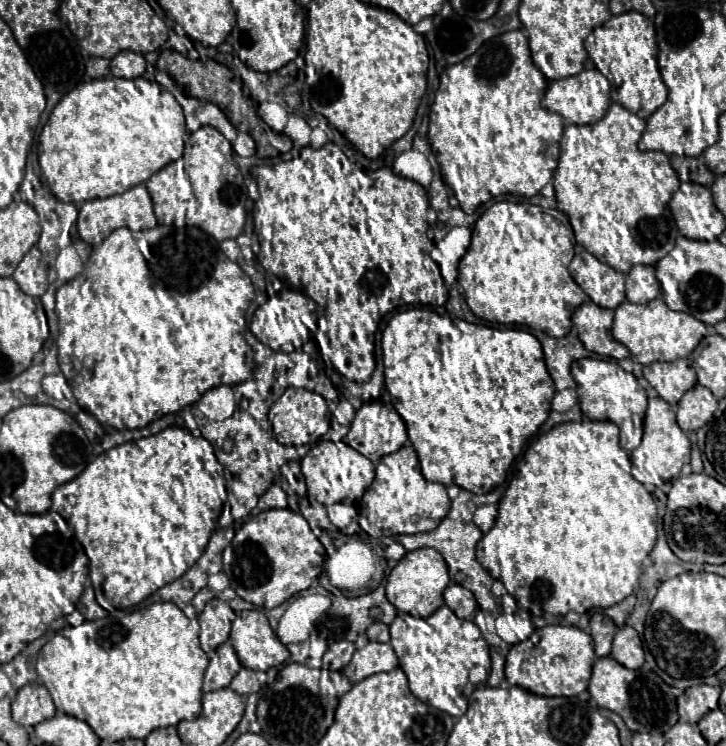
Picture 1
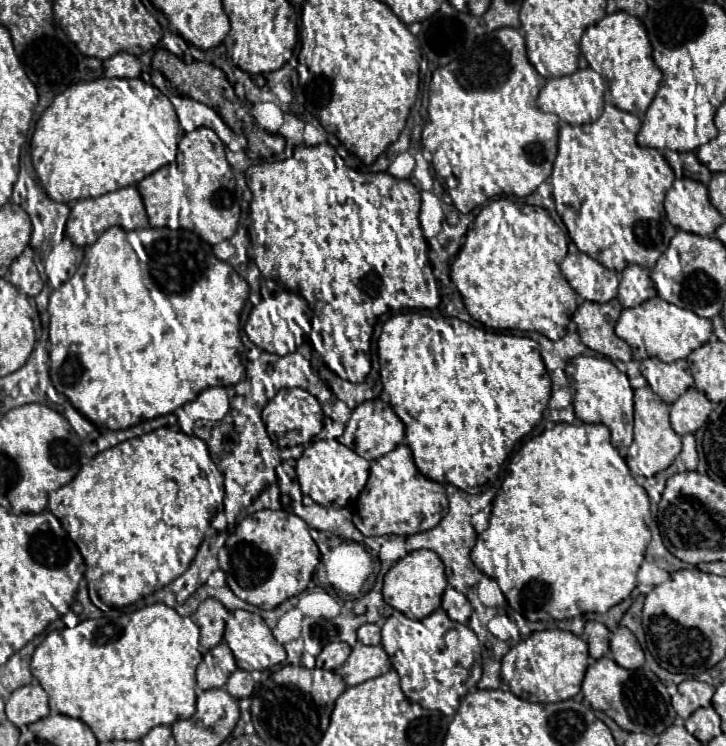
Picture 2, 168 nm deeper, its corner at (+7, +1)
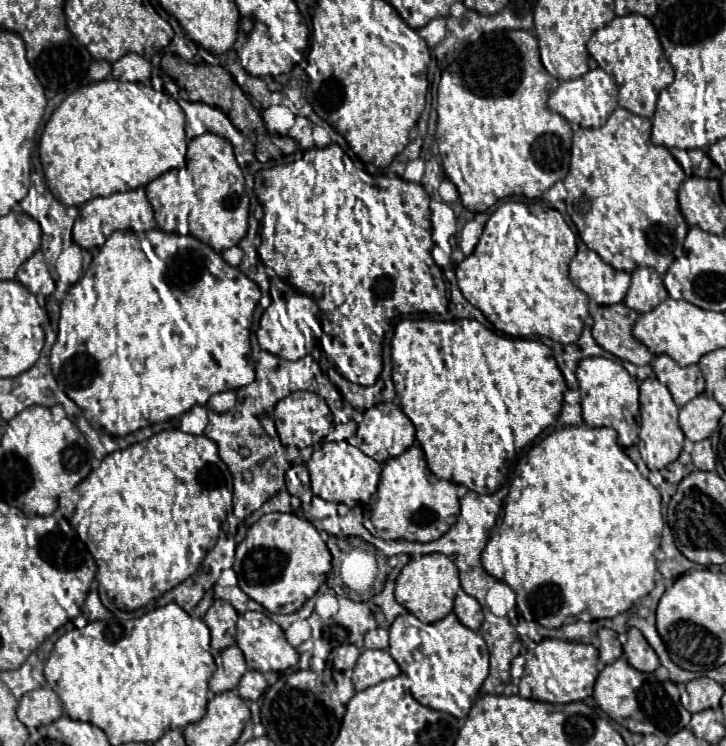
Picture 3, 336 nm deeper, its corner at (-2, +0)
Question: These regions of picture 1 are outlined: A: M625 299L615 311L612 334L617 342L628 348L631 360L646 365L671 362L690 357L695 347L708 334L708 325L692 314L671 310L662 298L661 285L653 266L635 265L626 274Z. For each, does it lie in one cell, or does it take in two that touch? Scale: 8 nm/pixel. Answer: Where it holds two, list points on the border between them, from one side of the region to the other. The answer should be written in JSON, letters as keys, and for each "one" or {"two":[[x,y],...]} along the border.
{"A":{"two":[[661,296],[645,303],[626,301]]}}

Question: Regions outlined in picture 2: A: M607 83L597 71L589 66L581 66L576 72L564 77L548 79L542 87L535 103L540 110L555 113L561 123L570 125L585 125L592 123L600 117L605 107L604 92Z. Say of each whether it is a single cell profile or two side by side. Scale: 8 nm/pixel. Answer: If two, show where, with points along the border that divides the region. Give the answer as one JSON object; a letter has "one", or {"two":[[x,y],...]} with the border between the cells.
{"A":"one"}

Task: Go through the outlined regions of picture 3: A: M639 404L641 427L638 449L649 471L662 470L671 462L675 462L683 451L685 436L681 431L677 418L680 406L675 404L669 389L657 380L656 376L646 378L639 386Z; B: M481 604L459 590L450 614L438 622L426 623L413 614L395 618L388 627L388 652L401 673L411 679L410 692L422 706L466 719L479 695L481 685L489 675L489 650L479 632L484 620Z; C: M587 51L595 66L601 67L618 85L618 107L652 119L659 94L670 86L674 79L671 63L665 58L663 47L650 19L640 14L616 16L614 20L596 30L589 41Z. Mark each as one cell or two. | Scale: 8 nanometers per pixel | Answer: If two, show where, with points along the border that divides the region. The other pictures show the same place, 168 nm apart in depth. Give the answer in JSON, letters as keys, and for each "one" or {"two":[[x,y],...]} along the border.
{"A":"one","B":{"two":[[452,612],[464,625],[478,631]]},"C":"one"}

